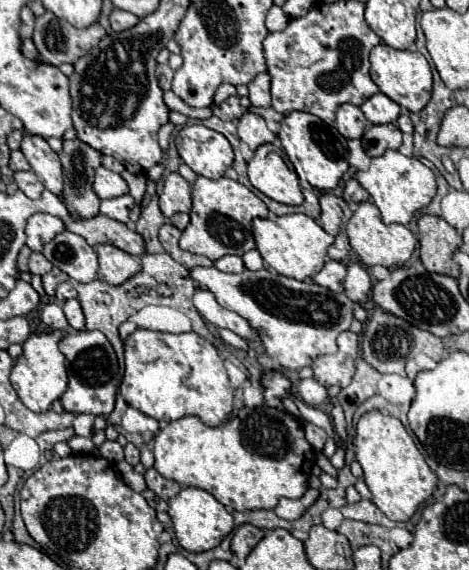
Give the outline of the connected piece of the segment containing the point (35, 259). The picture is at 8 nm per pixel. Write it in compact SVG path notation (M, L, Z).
M31 253L29 257L29 271L35 273L35 275L45 275L53 269L53 265L45 259L43 253Z

